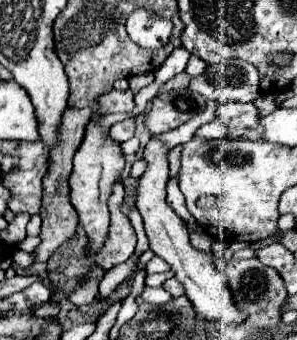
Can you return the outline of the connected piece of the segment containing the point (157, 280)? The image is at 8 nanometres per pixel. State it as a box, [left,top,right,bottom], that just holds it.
[145,270,175,288]

